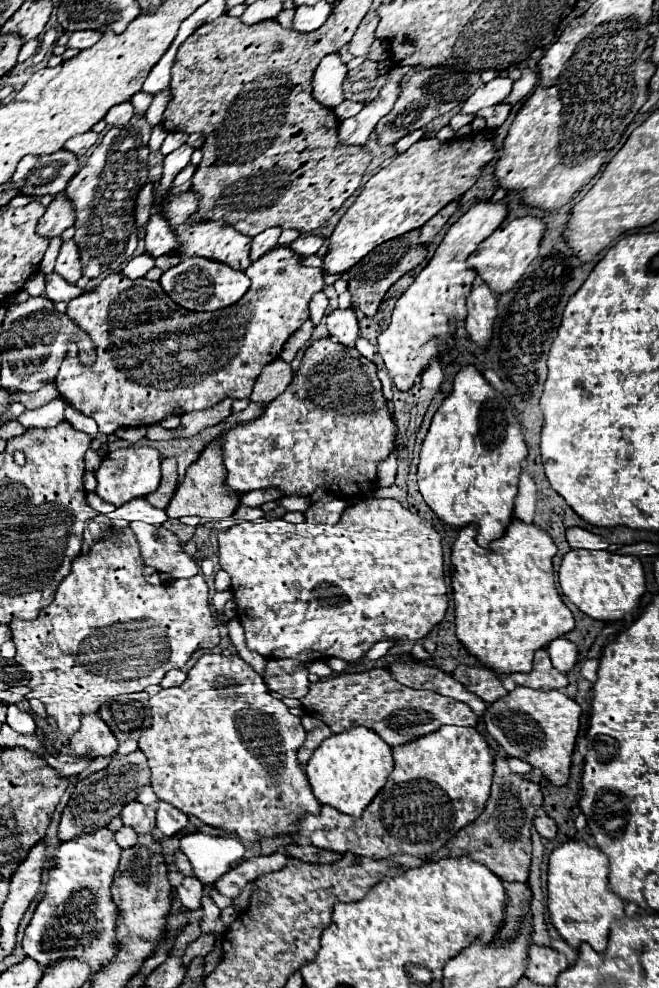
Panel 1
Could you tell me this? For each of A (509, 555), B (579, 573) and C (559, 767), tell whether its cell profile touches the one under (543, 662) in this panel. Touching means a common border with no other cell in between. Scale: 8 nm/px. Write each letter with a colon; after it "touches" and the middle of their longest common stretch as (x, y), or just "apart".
A: touches (532, 664)
B: apart
C: touches (540, 689)

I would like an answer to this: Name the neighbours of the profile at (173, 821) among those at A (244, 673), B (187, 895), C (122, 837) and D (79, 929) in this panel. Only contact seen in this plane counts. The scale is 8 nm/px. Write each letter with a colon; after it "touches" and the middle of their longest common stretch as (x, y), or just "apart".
A: touches (174, 806)
B: apart
C: apart
D: apart

